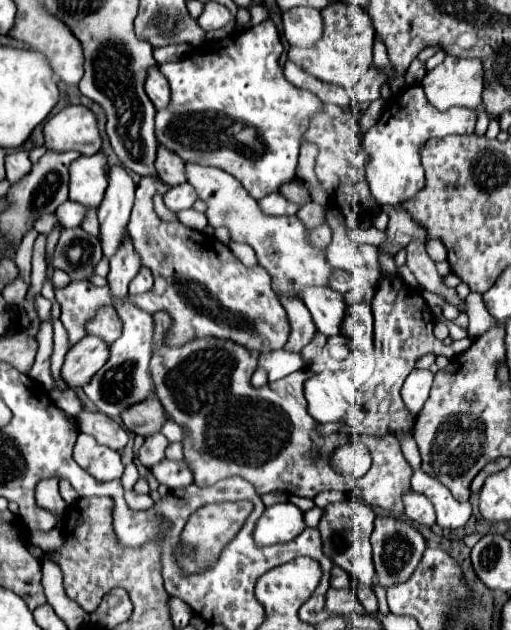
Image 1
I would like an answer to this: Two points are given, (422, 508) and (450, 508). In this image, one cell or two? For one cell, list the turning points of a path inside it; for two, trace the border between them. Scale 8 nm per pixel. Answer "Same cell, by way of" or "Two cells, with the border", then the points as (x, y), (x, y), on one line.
Two cells, with the border (411, 490), (414, 490), (417, 494), (424, 495), (425, 498), (428, 498), (432, 502), (432, 505), (434, 506), (436, 512), (436, 524)

